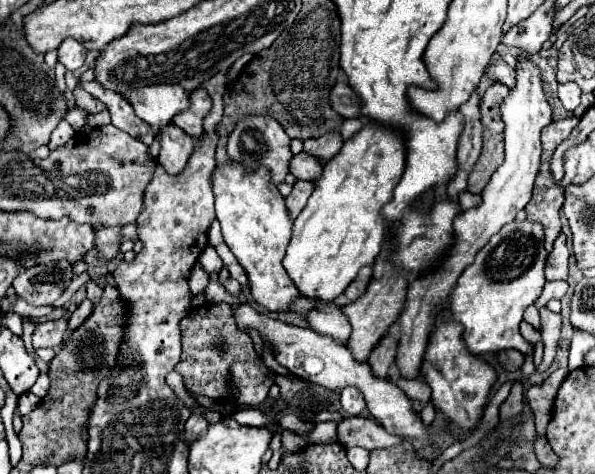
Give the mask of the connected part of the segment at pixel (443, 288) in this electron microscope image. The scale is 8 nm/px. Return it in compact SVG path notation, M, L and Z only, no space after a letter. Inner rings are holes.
M520 58L518 60L518 72L516 72L516 88L510 90L508 98L502 102L502 120L506 124L506 160L502 166L492 174L488 184L482 190L482 204L464 210L454 218L454 242L444 252L444 256L438 260L438 264L426 268L416 278L412 278L406 302L400 312L400 318L396 324L400 326L400 340L398 340L398 352L396 352L396 366L402 378L422 380L422 358L428 348L430 332L434 330L434 324L442 312L442 306L448 302L448 296L456 284L456 278L464 272L466 266L474 262L476 252L486 246L486 242L508 222L516 218L520 210L530 202L532 198L532 184L537 176L542 154L540 134L544 126L552 122L552 108L546 102L546 96L542 92L540 84L540 72L534 64Z

